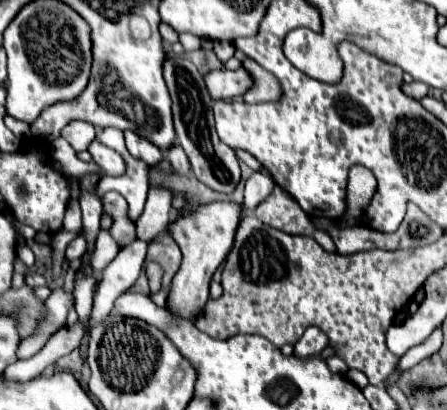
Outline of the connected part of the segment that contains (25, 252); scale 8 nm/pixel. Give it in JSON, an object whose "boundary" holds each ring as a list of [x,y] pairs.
{"boundary":[[[21,240],[21,242],[19,242],[16,249],[16,254],[28,267],[34,265],[35,256],[31,248],[25,244],[25,240]]]}

